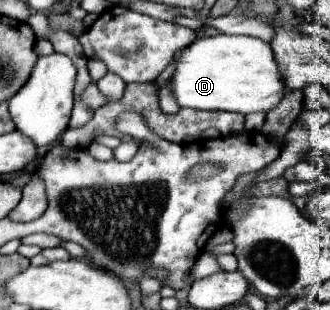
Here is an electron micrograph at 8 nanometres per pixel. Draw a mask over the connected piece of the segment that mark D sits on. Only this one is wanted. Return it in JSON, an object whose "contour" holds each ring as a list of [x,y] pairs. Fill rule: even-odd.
{"contour":[[[205,36],[183,50],[179,58],[173,92],[179,106],[195,110],[227,110],[237,114],[269,112],[289,92],[281,80],[279,66],[269,42],[253,36]]]}

